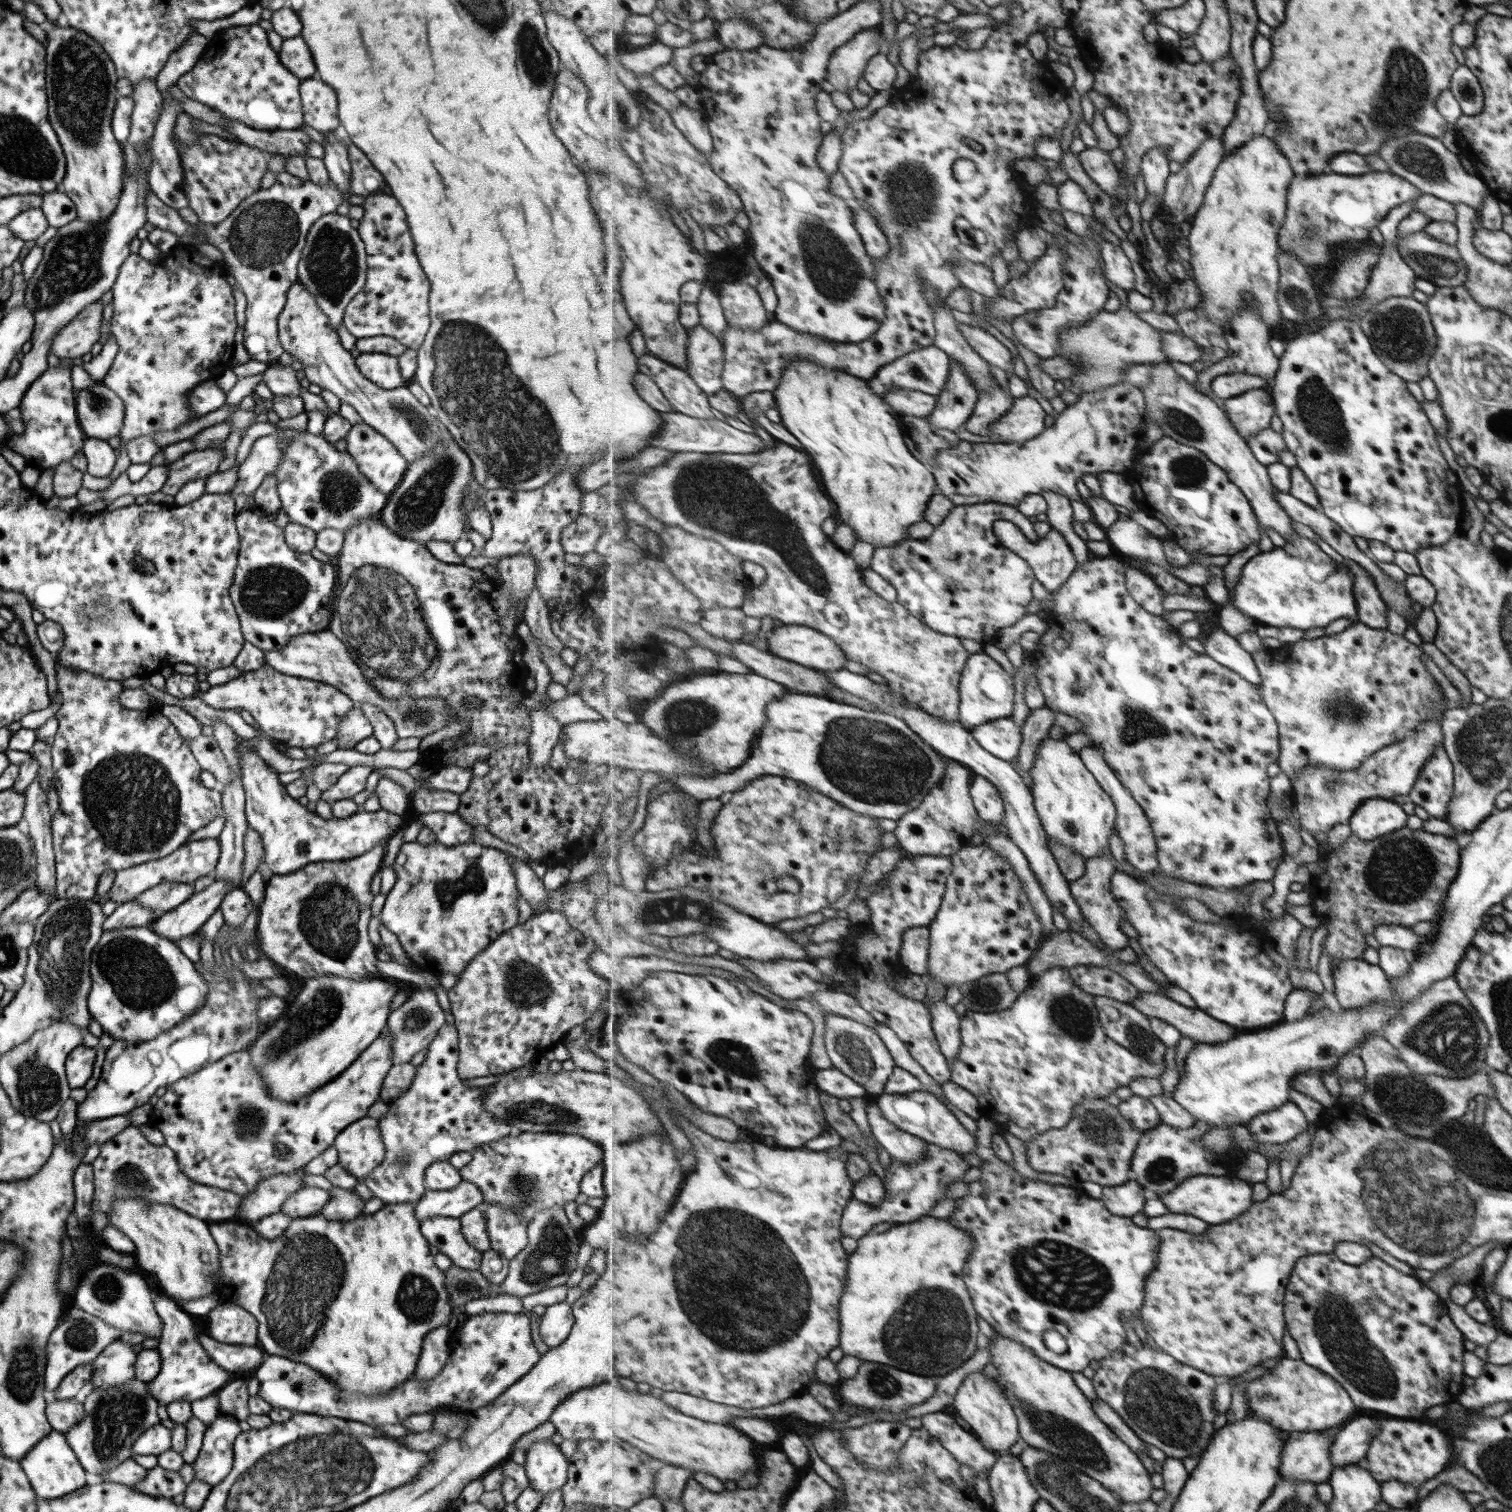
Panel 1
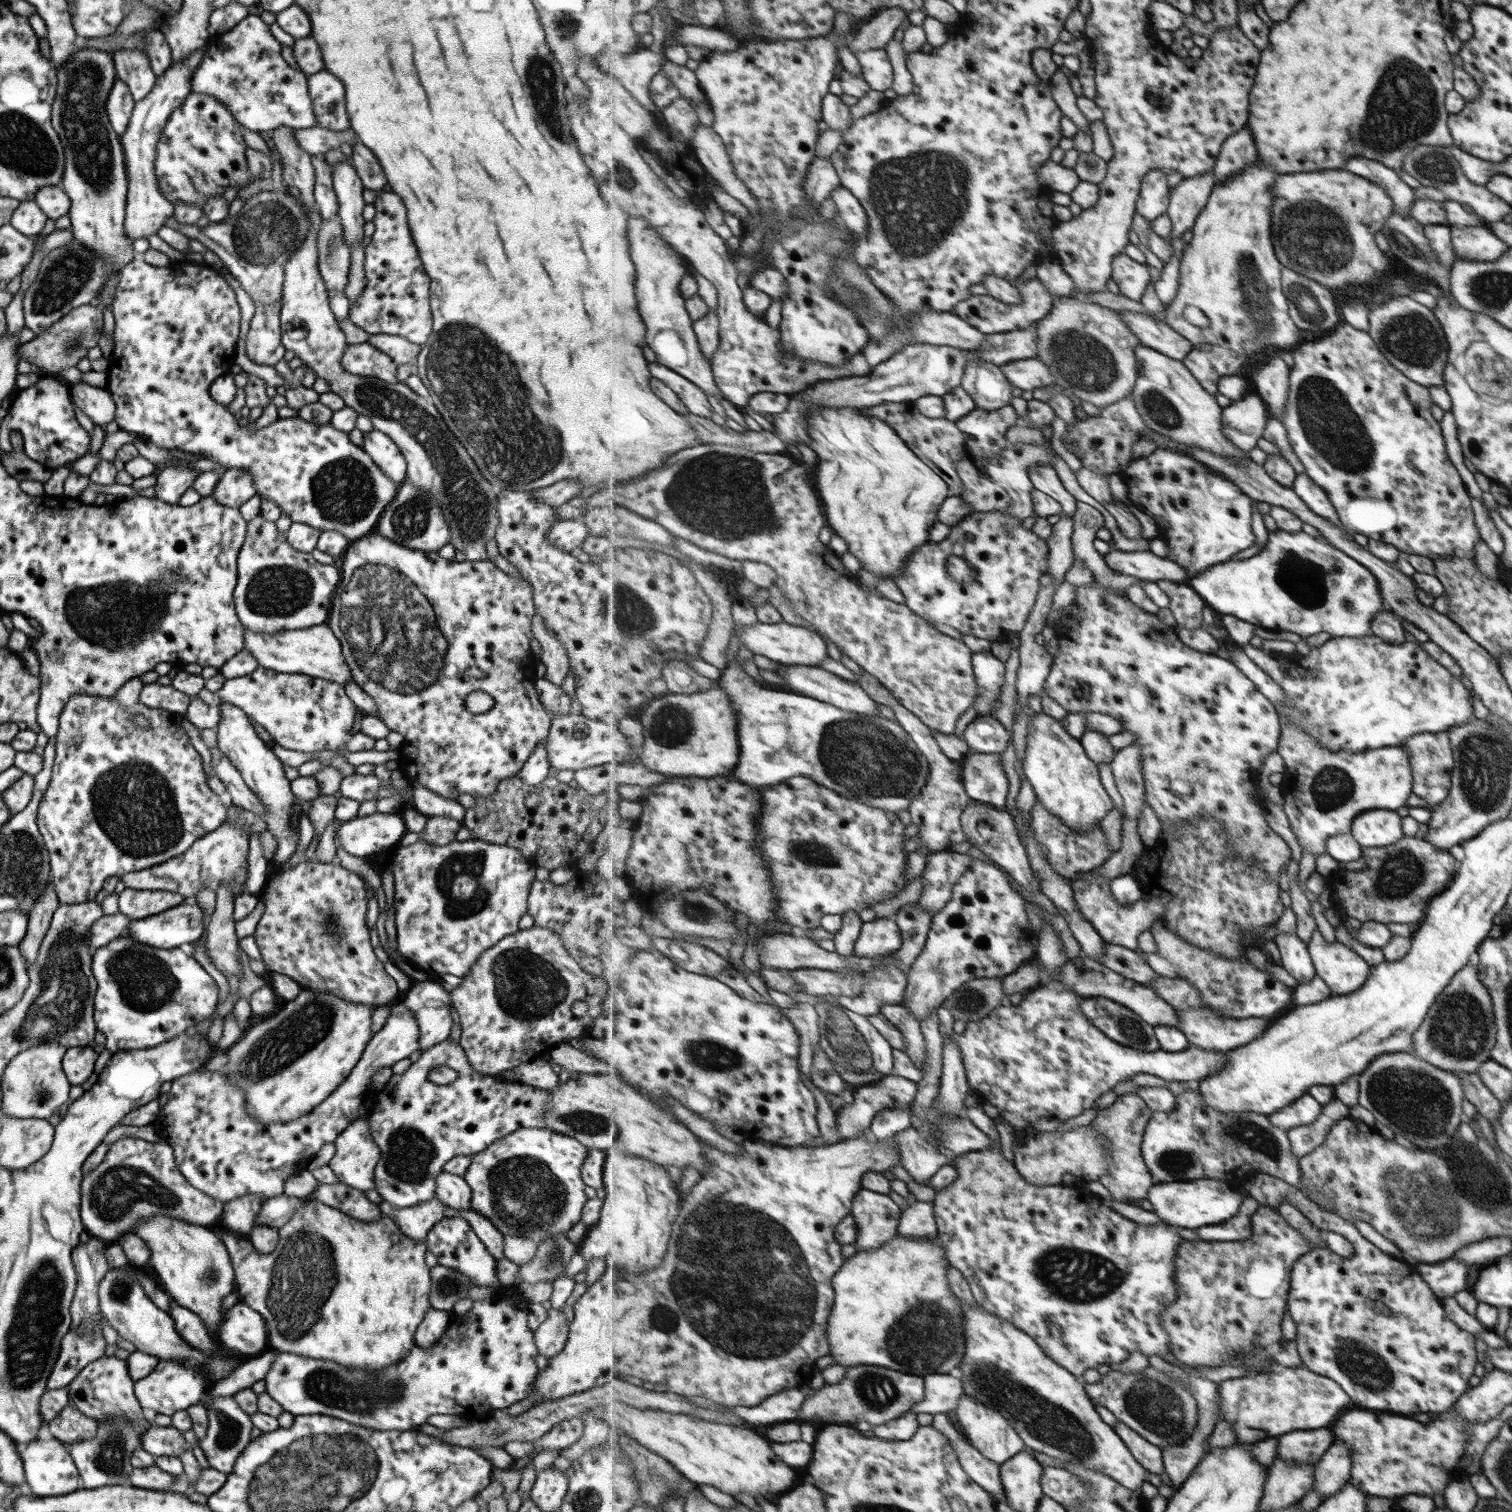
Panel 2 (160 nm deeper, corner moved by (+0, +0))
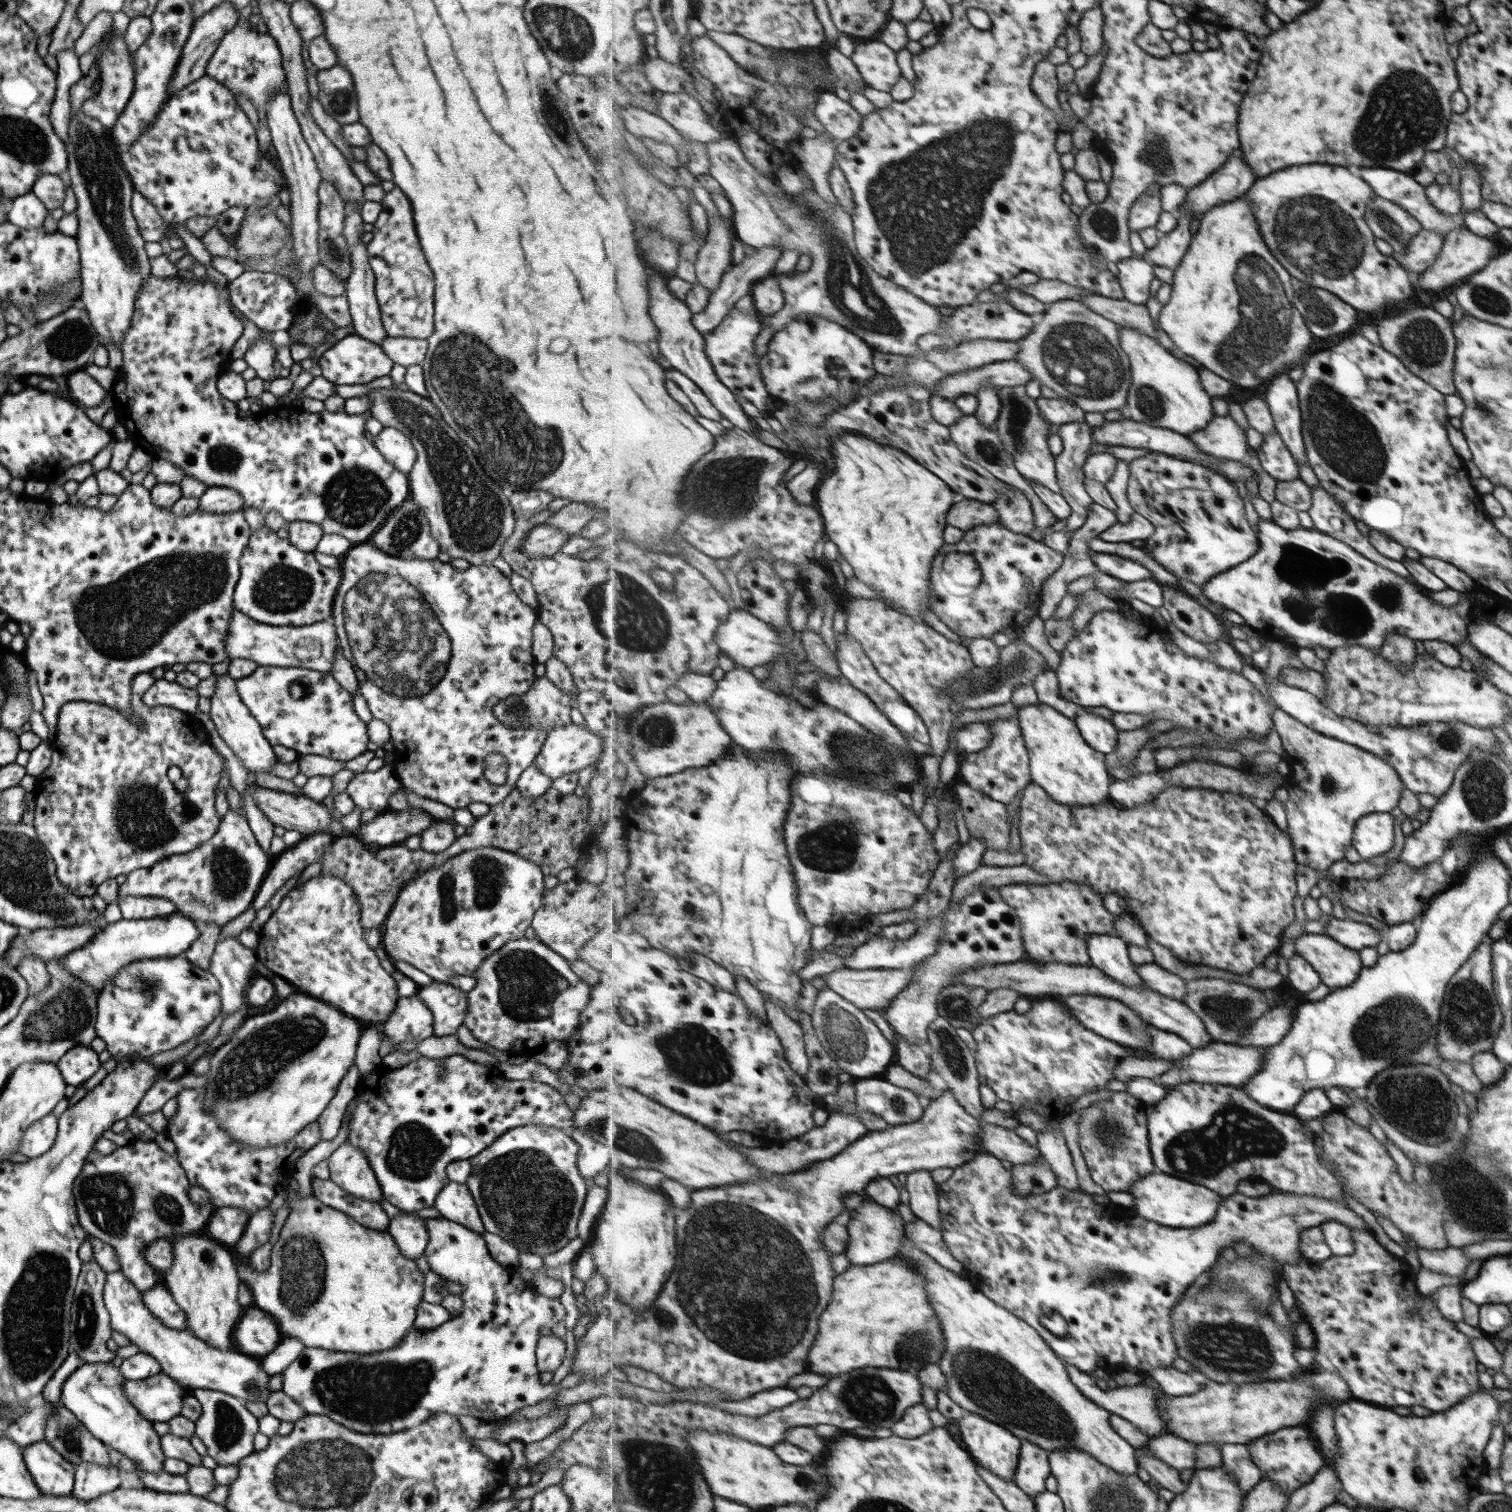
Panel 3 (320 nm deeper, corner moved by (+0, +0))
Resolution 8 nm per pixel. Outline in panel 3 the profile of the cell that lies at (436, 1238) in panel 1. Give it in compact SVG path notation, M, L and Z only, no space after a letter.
M443 1217L426 1218L425 1228L427 1231L427 1244L422 1252L425 1260L429 1266L429 1270L440 1275L441 1278L448 1280L449 1282L457 1282L462 1286L460 1292L460 1299L462 1300L462 1307L459 1314L454 1317L450 1317L443 1324L429 1330L419 1330L411 1328L407 1334L401 1337L401 1340L397 1345L391 1347L391 1350L385 1350L385 1352L379 1352L377 1354L351 1354L351 1353L339 1353L329 1350L321 1350L319 1348L307 1348L304 1347L301 1354L297 1356L295 1361L291 1362L285 1370L281 1371L282 1382L280 1392L283 1392L287 1398L291 1398L293 1402L301 1406L301 1410L305 1412L305 1415L319 1414L329 1418L331 1421L338 1423L340 1426L346 1427L348 1430L362 1433L362 1434L392 1434L403 1430L411 1429L413 1426L418 1426L421 1422L435 1416L435 1414L451 1414L451 1416L458 1417L472 1416L480 1421L488 1423L499 1423L500 1421L507 1420L511 1414L525 1408L525 1406L533 1406L538 1402L543 1401L555 1401L555 1406L571 1405L587 1405L588 1402L595 1398L625 1398L626 1391L621 1387L619 1383L603 1383L595 1381L583 1381L574 1388L567 1388L565 1390L557 1391L556 1385L543 1385L541 1384L538 1376L536 1359L534 1355L535 1345L537 1344L539 1335L539 1328L545 1326L545 1328L551 1328L553 1324L561 1322L565 1318L565 1310L559 1303L558 1298L547 1298L542 1294L536 1293L530 1289L530 1286L521 1280L519 1274L515 1274L513 1268L500 1265L495 1262L495 1259L490 1257L487 1250L484 1238L473 1232L467 1230L464 1226L455 1222L448 1221Z

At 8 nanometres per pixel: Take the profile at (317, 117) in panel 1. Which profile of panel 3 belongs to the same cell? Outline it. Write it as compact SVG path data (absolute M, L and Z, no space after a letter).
M335 65L316 73L318 101L340 125L358 121L359 113L353 81L348 70Z

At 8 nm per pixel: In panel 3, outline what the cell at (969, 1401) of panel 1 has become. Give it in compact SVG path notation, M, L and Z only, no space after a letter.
M966 1411L958 1423L962 1440L977 1463L994 1471L1001 1478L1014 1482L1020 1463L1023 1440L1012 1434L1011 1430L1007 1430L1006 1427L999 1426L998 1423L991 1422L975 1412Z

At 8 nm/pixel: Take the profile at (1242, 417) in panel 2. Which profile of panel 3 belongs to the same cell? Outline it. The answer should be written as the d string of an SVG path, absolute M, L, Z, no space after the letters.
M1216 416L1216 419L1206 426L1205 430L1199 430L1197 434L1189 434L1188 438L1197 445L1203 453L1221 459L1221 461L1245 461L1248 458L1247 445L1248 430L1243 430L1233 418Z

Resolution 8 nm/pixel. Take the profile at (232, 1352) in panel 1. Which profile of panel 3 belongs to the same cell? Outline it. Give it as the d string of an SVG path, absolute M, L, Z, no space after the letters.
M155 1284L152 1289L140 1293L148 1312L163 1325L170 1329L186 1330L185 1313L175 1304L171 1293L163 1284Z

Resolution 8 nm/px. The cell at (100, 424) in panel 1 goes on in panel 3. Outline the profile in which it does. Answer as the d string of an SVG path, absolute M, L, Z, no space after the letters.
M83 368L66 375L66 388L72 400L82 408L92 408L100 405L107 393L97 381L85 373Z

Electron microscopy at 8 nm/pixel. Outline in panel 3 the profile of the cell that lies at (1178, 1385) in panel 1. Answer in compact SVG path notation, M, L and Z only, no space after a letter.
M1068 1365L1067 1371L1070 1372L1071 1381L1093 1402L1099 1403L1103 1408L1110 1410L1113 1415L1121 1416L1129 1420L1135 1428L1143 1430L1149 1436L1157 1437L1169 1432L1167 1423L1165 1423L1164 1414L1158 1409L1158 1402L1155 1398L1155 1392L1147 1386L1137 1384L1133 1387L1117 1387L1114 1390L1101 1390L1097 1382L1090 1376L1090 1373L1083 1372L1075 1366Z

